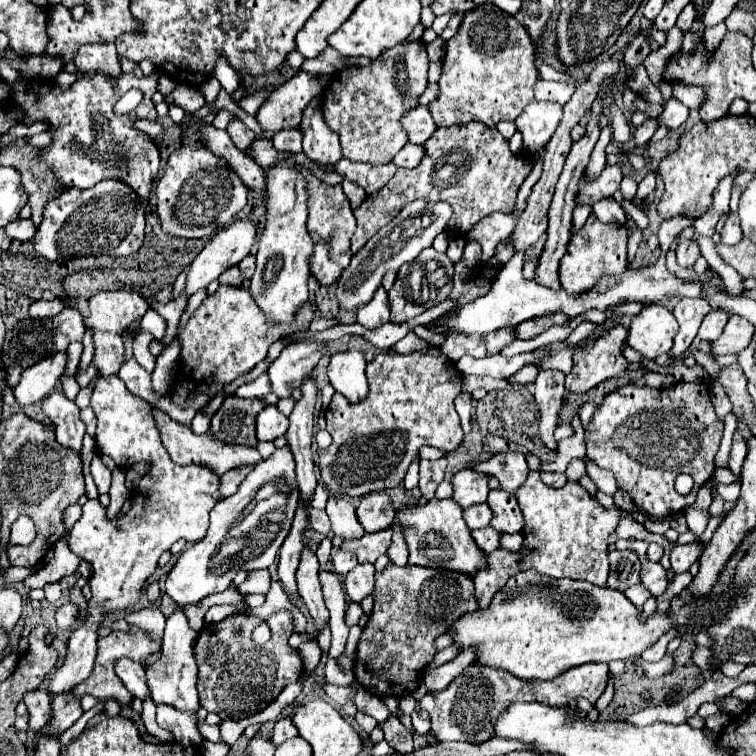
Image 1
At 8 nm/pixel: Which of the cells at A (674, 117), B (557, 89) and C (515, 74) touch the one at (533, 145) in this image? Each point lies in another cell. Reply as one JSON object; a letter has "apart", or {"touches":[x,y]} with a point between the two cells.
{"A":"apart","B":{"touches":[550,100]},"C":{"touches":[524,109]}}

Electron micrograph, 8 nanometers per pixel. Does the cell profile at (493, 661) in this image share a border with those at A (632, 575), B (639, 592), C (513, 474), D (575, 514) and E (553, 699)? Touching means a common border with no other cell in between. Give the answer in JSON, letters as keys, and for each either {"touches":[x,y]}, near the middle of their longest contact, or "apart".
{"A":{"touches":[614,588]},"B":{"touches":[630,601]},"C":"apart","D":{"touches":[542,574]},"E":{"touches":[537,678]}}

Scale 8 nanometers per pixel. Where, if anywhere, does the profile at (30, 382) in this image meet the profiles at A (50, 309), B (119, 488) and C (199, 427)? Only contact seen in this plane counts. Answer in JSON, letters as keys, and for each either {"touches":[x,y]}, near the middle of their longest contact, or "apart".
{"A":"apart","B":"apart","C":"apart"}

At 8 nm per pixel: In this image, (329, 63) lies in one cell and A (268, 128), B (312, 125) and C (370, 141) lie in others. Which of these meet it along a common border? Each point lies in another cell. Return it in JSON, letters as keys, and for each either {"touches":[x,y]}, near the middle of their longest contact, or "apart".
{"A":{"touches":[309,72]},"B":"apart","C":{"touches":[337,72]}}

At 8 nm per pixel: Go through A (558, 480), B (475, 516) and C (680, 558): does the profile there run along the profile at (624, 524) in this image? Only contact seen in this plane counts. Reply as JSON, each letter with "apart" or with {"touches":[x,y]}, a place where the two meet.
{"A":"apart","B":"apart","C":{"touches":[670,558]}}

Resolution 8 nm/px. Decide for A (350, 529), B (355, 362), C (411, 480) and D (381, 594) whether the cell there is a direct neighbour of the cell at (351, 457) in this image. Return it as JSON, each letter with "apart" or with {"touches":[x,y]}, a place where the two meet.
{"A":{"touches":[340,497]},"B":{"touches":[368,389]},"C":{"touches":[407,468]},"D":"apart"}

